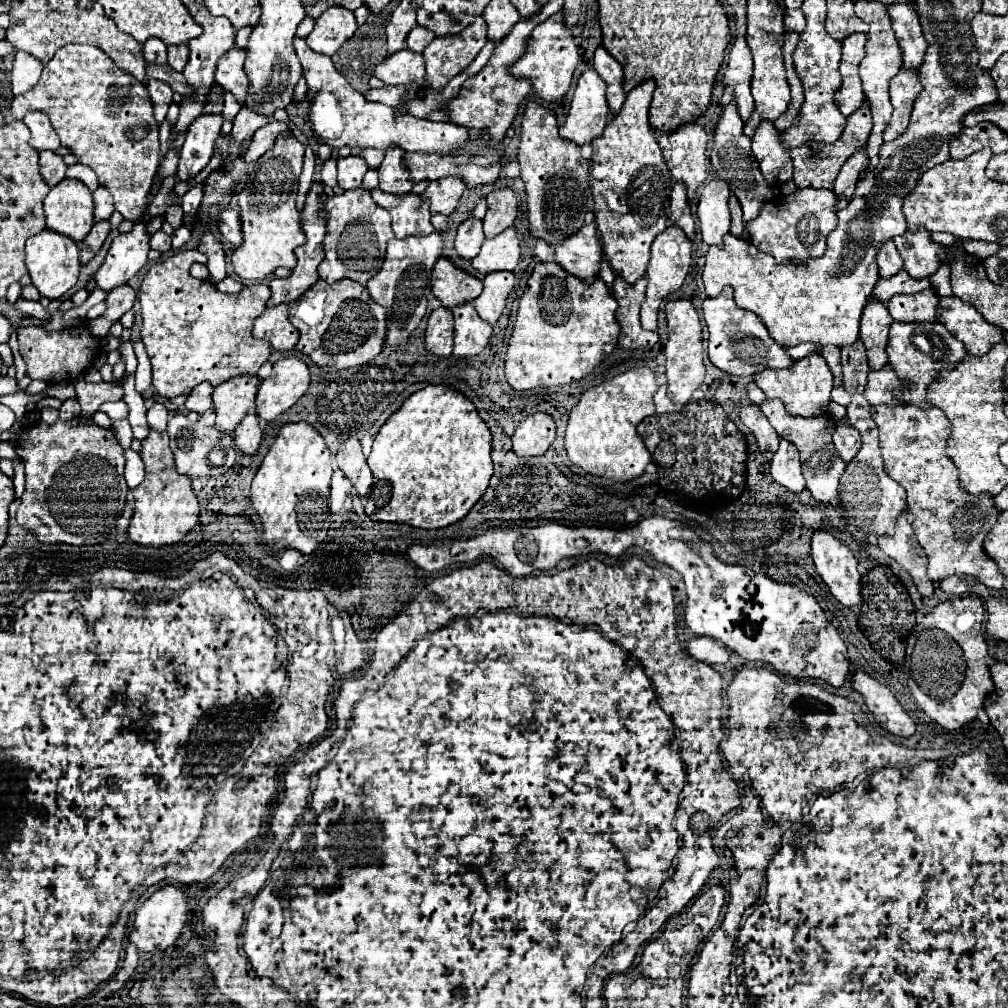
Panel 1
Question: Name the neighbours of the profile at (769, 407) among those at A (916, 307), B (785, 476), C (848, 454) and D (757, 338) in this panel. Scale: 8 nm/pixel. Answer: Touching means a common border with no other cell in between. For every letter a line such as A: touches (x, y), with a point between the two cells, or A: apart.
A: apart
B: touches (798, 457)
C: touches (835, 447)
D: apart

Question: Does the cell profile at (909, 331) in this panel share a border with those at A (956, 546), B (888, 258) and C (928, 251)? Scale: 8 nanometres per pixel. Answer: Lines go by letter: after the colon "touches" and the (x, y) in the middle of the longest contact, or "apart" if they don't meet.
A: touches (915, 405)
B: apart
C: apart

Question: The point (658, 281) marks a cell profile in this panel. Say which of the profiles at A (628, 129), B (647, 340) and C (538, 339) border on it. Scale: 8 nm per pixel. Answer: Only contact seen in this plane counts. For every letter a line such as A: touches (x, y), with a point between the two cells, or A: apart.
A: touches (650, 248)
B: touches (641, 307)
C: apart

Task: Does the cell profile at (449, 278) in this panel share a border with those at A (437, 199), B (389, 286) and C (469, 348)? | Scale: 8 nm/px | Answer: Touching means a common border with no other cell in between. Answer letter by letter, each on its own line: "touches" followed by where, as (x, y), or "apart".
A: apart
B: touches (430, 275)
C: touches (461, 303)

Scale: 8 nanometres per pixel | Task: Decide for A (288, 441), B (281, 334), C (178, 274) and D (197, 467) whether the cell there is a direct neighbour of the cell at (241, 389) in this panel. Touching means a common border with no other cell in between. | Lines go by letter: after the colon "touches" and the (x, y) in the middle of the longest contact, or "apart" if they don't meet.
A: apart
B: apart
C: touches (233, 377)
D: touches (216, 426)

